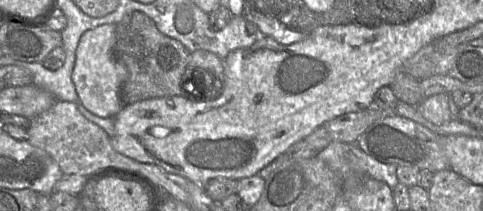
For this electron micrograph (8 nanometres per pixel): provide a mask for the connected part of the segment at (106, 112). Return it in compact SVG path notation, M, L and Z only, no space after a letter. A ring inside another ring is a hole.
M104 24L84 32L76 49L72 72L78 102L102 118L114 118L123 108L120 90L127 78L127 68L115 57L115 42L116 24Z

